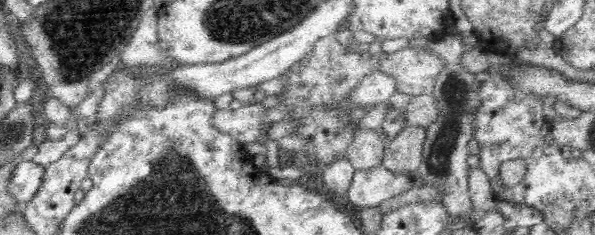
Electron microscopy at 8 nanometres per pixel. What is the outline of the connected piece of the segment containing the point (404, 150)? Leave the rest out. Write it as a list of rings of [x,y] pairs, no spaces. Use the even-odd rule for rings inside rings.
[[[404,125],[394,138],[386,138],[383,165],[388,170],[406,172],[419,168],[423,157],[425,129]]]

